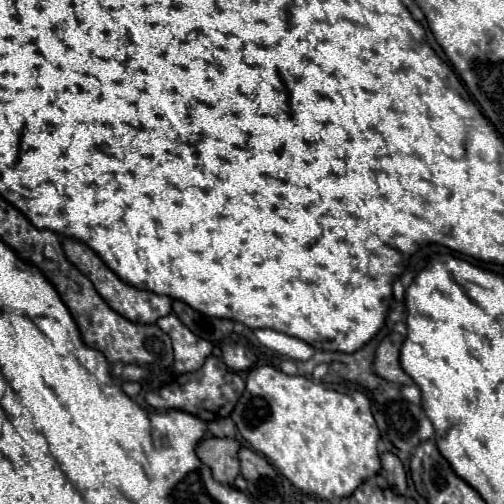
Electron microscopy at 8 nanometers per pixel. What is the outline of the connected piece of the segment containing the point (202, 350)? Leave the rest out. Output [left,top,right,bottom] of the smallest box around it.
[157,313,213,373]

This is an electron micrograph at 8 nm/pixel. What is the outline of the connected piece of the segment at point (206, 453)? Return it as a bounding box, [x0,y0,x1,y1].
[195,437,239,485]

